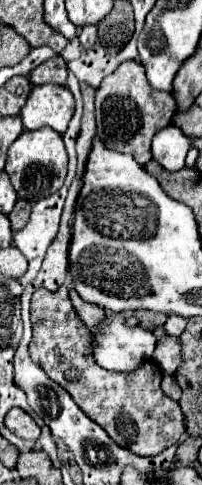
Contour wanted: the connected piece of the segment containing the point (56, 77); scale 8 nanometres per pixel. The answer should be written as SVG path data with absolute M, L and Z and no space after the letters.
M61 56L57 58L49 58L47 62L43 62L43 66L33 68L29 74L29 80L33 84L65 84L67 80L67 64Z

